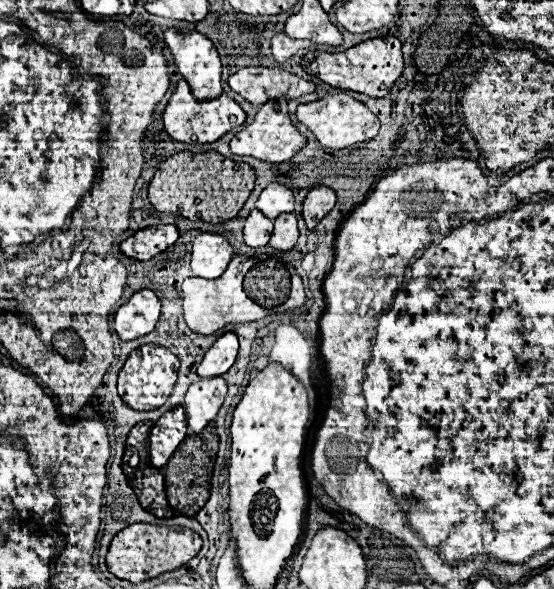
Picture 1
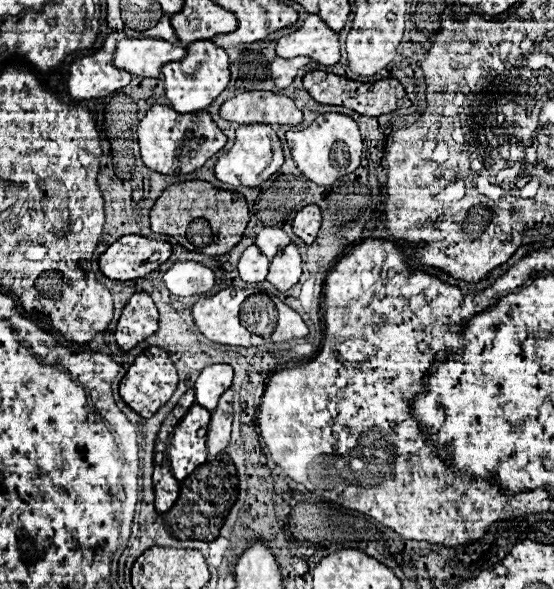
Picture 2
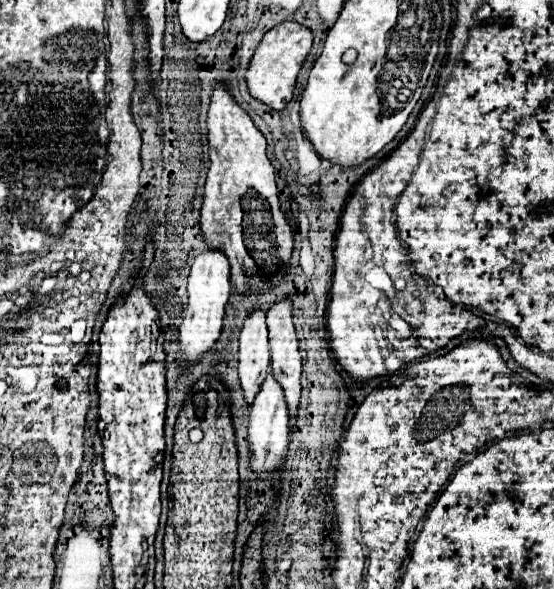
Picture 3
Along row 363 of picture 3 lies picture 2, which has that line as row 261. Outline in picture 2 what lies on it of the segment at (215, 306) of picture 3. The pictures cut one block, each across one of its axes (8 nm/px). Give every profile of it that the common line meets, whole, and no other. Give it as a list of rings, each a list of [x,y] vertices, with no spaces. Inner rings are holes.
[[[186,260],[186,262],[176,262],[164,274],[164,282],[168,290],[176,296],[206,294],[214,286],[214,272],[200,262]]]

